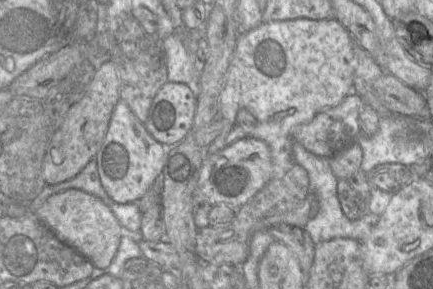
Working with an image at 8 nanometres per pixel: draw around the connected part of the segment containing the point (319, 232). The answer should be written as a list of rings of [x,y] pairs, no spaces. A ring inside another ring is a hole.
[[[295,141],[293,142],[292,152],[294,163],[302,166],[307,171],[309,176],[309,193],[313,194],[319,203],[317,215],[309,219],[304,227],[313,243],[316,245],[334,238],[350,238],[358,241],[365,239],[375,226],[379,216],[367,212],[356,220],[347,218],[341,209],[337,196],[337,183],[339,179],[334,175],[330,167],[329,158],[316,156]]]

